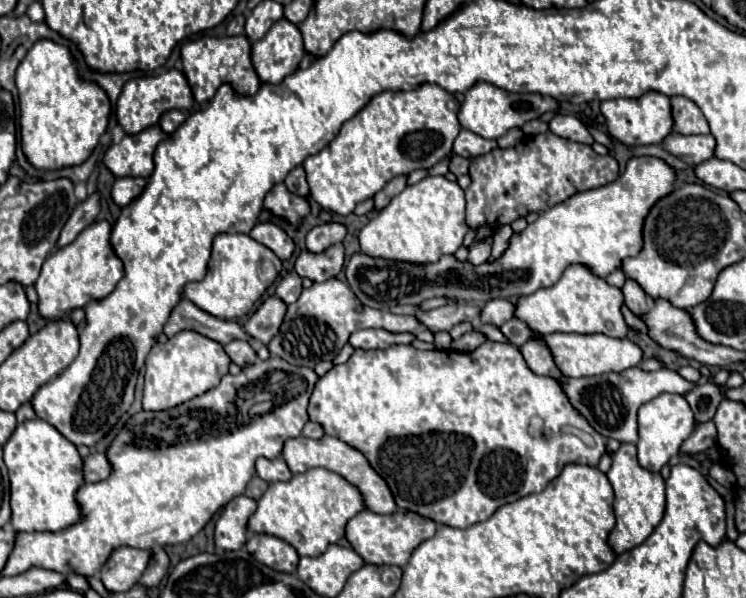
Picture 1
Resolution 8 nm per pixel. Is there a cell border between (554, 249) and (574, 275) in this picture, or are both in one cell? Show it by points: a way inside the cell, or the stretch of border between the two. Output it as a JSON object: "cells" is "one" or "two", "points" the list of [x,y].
{"cells":"two","points":[[521,296],[533,294],[533,292],[543,288],[553,287],[560,280],[563,272],[569,266],[576,263],[588,266],[593,274],[605,279]]}

